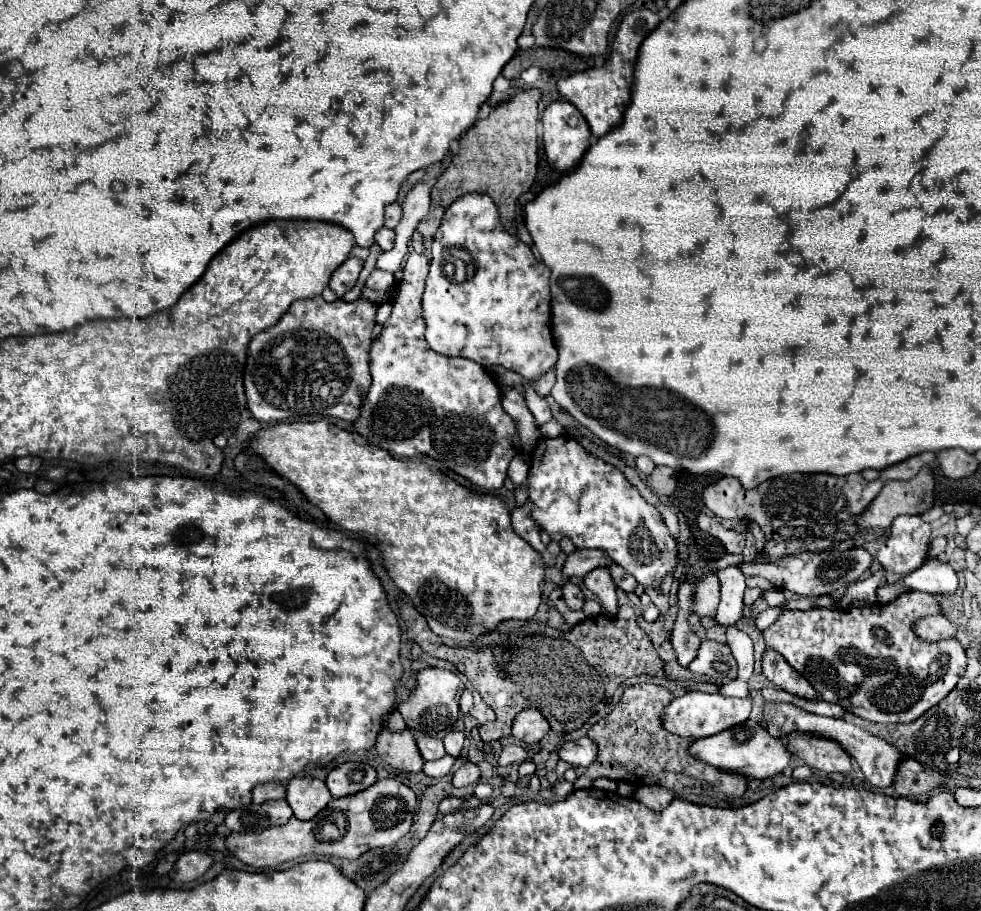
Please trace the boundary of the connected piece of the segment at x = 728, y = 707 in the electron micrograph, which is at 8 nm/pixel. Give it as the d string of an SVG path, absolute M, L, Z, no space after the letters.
M690 691L678 699L674 699L668 709L662 713L662 721L666 731L672 731L680 737L710 737L724 729L730 729L742 721L749 719L752 709L752 699L736 699L736 697L724 697L720 693L702 693L702 691Z

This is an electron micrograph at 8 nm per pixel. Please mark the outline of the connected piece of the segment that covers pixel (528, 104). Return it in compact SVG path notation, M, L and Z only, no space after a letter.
M522 89L512 99L500 103L486 119L478 119L472 129L460 137L460 151L452 157L450 167L438 177L432 187L432 205L428 215L418 223L416 231L422 237L434 237L444 211L464 193L486 193L494 199L504 229L516 235L516 205L518 197L530 191L538 171L538 101L540 89Z

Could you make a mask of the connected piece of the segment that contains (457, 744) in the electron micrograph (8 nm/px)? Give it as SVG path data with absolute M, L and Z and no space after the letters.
M450 731L450 733L446 733L446 737L444 737L446 753L452 755L452 757L458 757L458 755L460 755L462 743L464 743L464 733L460 733L460 731Z

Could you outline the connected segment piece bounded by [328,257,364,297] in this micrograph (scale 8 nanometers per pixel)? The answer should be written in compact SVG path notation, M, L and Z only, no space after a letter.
M348 257L348 259L334 271L328 287L330 287L338 297L342 297L346 291L350 291L350 289L356 285L362 267L364 267L364 261L362 261L362 259L358 259L358 257Z

